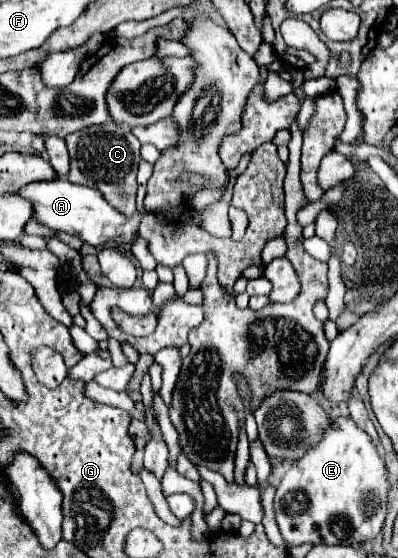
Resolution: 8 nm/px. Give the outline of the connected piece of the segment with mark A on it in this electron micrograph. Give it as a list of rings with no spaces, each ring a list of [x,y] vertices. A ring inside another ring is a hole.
[[[63,178],[31,182],[29,186],[23,186],[17,194],[33,204],[33,214],[37,222],[41,222],[43,226],[55,232],[73,234],[91,246],[101,246],[109,240],[129,244],[139,232],[139,222],[141,222],[139,212],[133,214],[133,218],[125,218],[123,214],[119,214],[119,210],[111,210],[111,206],[105,202],[105,198],[101,198],[101,194],[97,194],[97,190],[87,186],[77,186]]]

